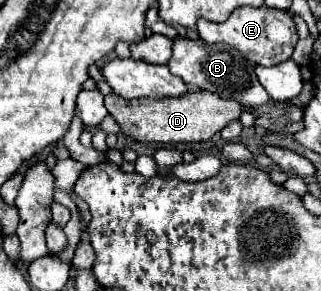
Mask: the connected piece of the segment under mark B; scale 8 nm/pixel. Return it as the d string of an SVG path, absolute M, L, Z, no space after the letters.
M177 36L173 40L173 56L167 66L175 76L181 76L187 84L199 86L201 90L209 90L227 100L237 100L245 108L257 108L271 100L267 90L257 80L255 66L251 62L247 62L237 50L233 50L225 44L209 46L203 40L191 40L191 38Z

